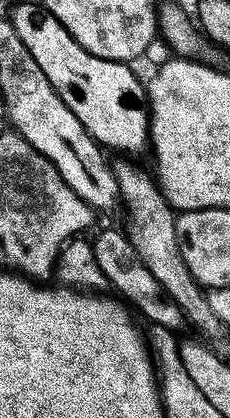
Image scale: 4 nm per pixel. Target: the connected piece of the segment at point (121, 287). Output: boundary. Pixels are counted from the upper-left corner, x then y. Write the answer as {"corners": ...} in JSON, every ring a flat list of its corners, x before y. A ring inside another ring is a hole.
{"corners":[[121,229,100,231,95,238,92,238,92,245,98,270,106,277,109,289,115,290,115,292,113,291,115,295,123,294,123,296,118,296,125,299,135,311,138,309,148,321,163,326,166,329,163,331,178,332,174,330,184,326,182,310,169,296,162,292,156,276,152,276,152,272,148,272,144,260,140,260,136,248,132,248,130,239,126,237]]}

